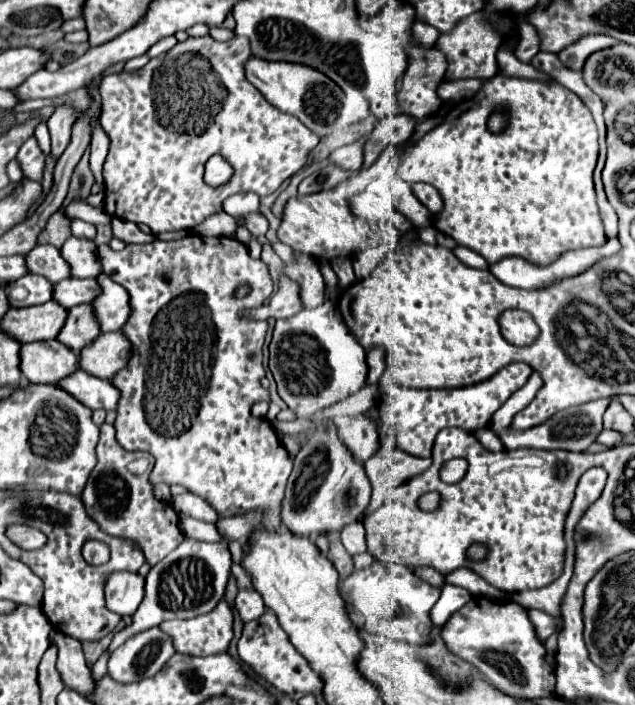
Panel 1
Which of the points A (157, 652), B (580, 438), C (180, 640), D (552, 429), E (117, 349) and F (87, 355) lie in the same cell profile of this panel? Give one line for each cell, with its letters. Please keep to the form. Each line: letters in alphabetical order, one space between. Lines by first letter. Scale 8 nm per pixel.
A
B D
C
E F

